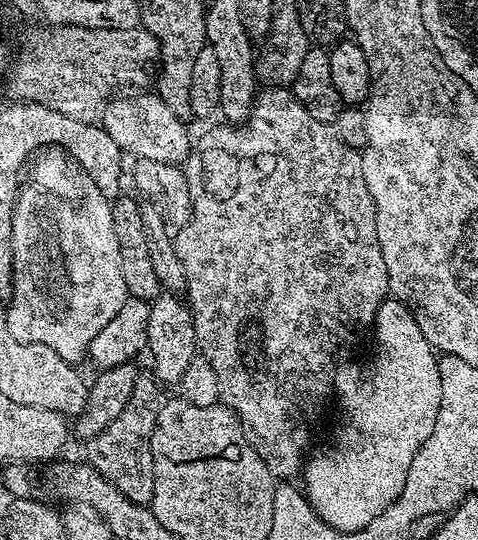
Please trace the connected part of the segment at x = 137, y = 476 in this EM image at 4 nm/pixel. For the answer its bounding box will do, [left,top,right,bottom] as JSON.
[86,374,162,505]

